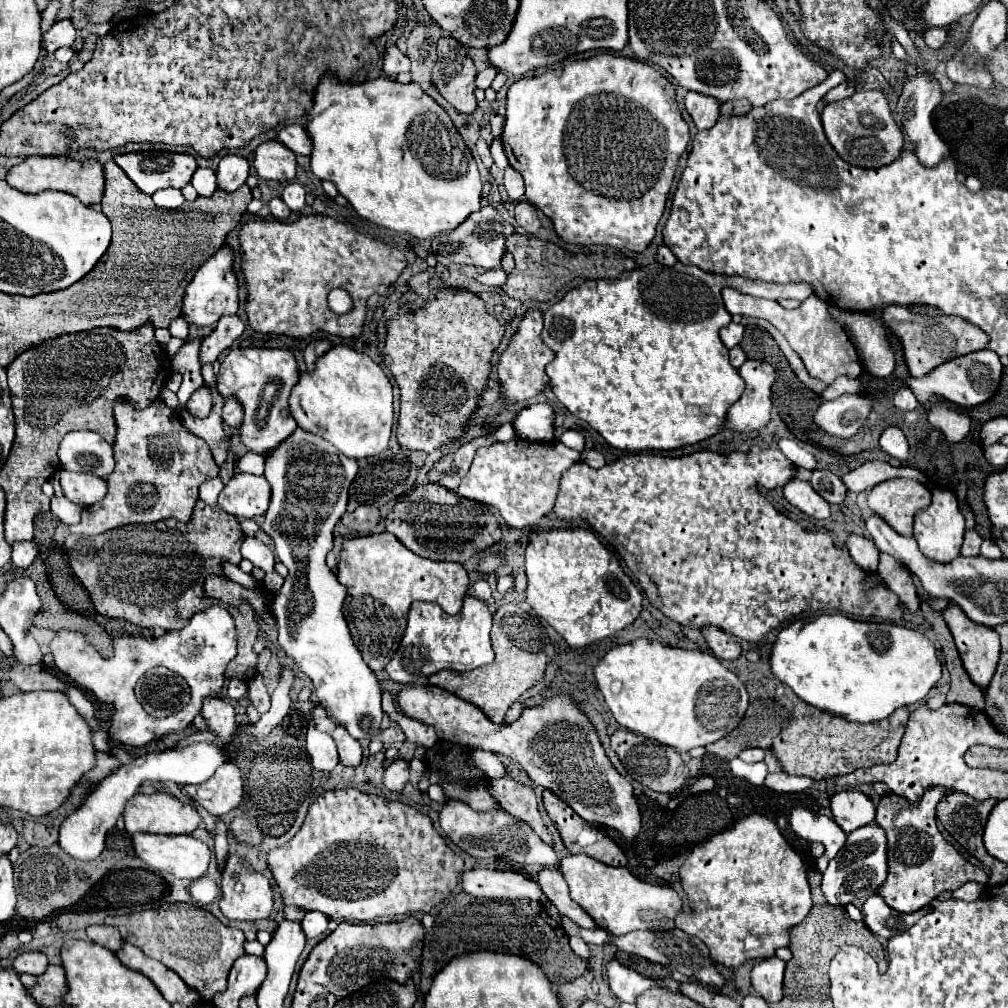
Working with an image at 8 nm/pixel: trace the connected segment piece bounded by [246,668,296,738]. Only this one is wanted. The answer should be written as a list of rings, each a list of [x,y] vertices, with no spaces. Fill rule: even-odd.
[[[282,668],[280,672],[280,682],[276,686],[276,690],[272,692],[272,706],[266,714],[262,714],[258,724],[252,724],[246,728],[246,732],[250,732],[254,738],[264,738],[270,734],[272,728],[276,728],[278,724],[282,724],[282,720],[288,716],[290,706],[292,706],[292,698],[290,698],[290,690],[294,686],[294,672],[290,668]]]

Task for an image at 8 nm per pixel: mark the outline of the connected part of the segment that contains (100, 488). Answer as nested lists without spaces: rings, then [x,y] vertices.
[[[60,472],[60,484],[62,492],[68,500],[78,504],[80,508],[86,508],[106,494],[106,482],[92,474],[78,474],[78,472]]]

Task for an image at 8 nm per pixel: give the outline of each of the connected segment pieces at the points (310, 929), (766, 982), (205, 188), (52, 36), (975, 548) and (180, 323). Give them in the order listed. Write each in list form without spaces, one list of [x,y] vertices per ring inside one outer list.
[[[306,912],[302,920],[302,930],[306,938],[316,938],[326,930],[326,924],[328,924],[328,918],[322,912]]]
[[[776,956],[766,958],[754,964],[750,980],[752,988],[766,1000],[766,1002],[780,1002],[782,1000],[782,976],[784,976],[784,962]]]
[[[198,168],[190,182],[200,196],[210,196],[216,190],[216,174],[210,168]]]
[[[58,20],[50,28],[48,34],[44,34],[44,44],[48,48],[48,54],[54,54],[62,46],[74,46],[76,42],[76,30],[70,20]]]
[[[968,530],[964,534],[964,544],[962,544],[960,556],[976,556],[980,552],[980,544],[982,544],[980,534],[976,530]]]
[[[176,318],[174,322],[170,322],[168,330],[170,330],[170,334],[172,334],[174,338],[188,340],[188,322],[186,322],[184,318]]]

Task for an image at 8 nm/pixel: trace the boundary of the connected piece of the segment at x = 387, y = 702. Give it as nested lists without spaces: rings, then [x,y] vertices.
[[[388,692],[382,696],[382,706],[384,706],[384,712],[388,712],[390,718],[398,722],[398,726],[402,728],[402,732],[404,732],[408,742],[414,742],[416,746],[424,746],[424,748],[432,748],[434,746],[434,742],[438,740],[436,732],[430,726],[426,726],[426,724],[418,724],[412,718],[404,718],[404,714],[400,714],[394,708],[392,696]]]

